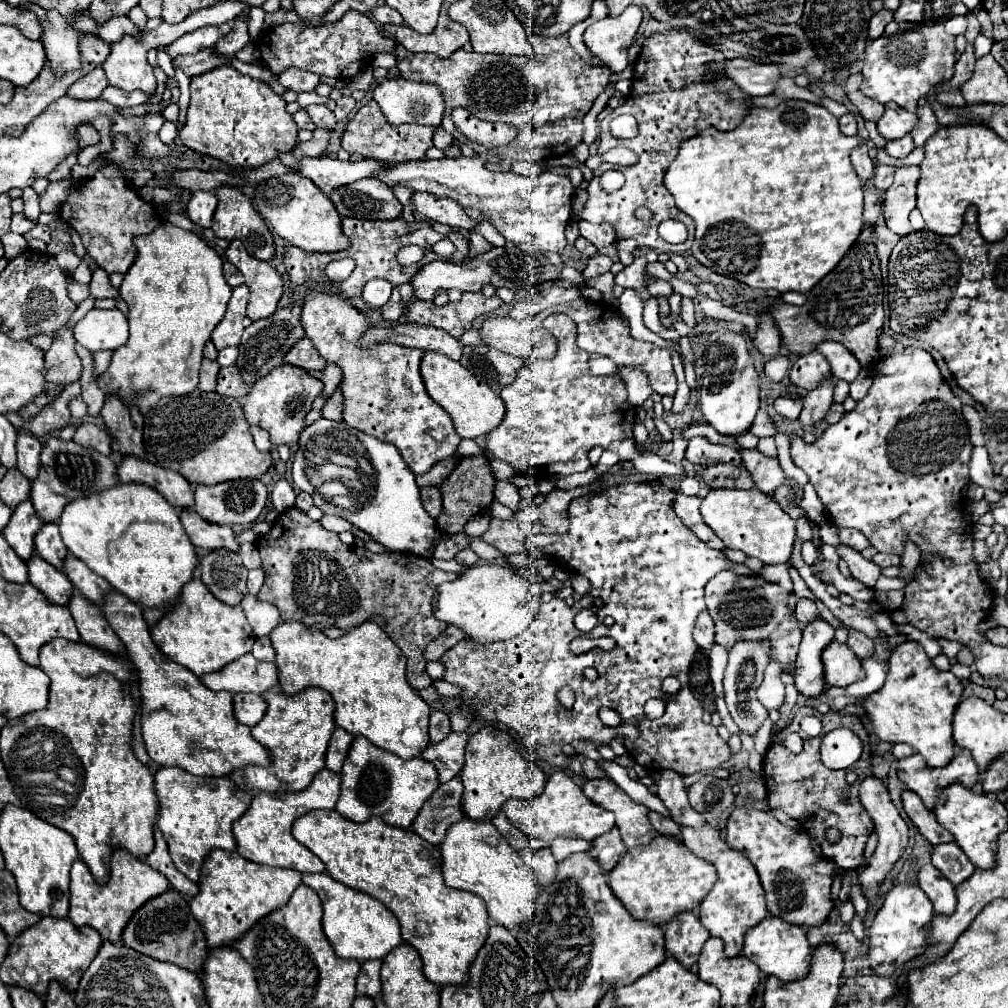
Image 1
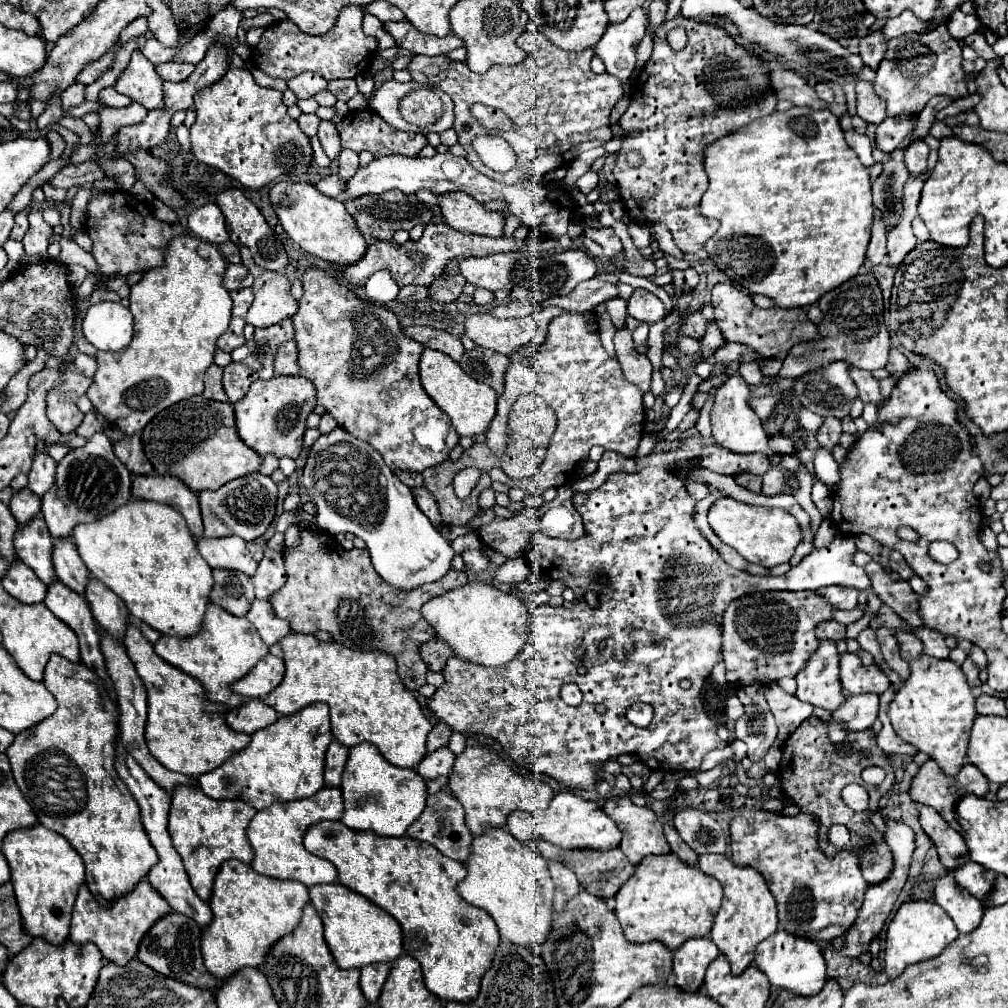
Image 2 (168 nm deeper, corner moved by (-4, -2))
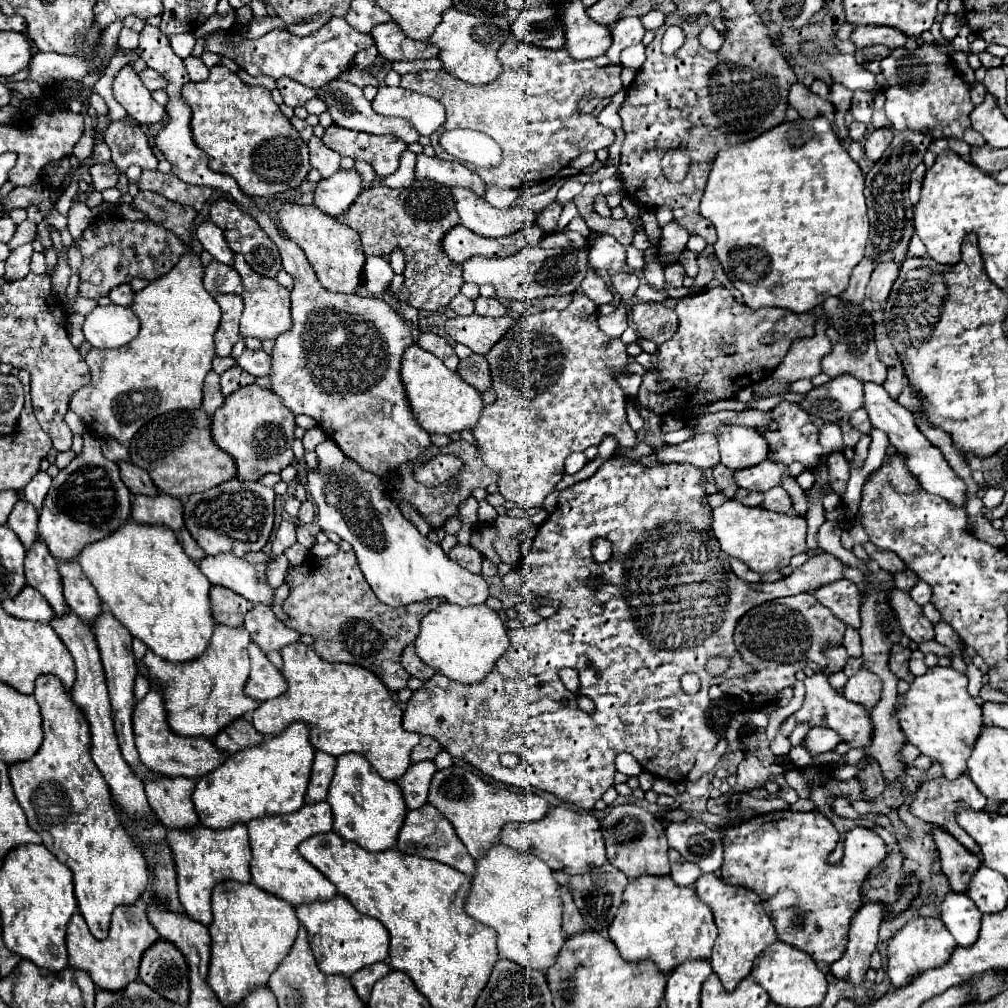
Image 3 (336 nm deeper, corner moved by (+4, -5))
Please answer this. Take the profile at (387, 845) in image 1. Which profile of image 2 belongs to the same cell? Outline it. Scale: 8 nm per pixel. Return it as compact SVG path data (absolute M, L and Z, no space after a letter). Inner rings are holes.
M322 821L310 827L304 837L304 847L312 855L328 859L338 869L338 881L342 885L364 895L400 923L404 933L404 953L420 963L424 983L430 993L438 995L438 999L460 1003L468 1003L478 997L480 979L490 969L494 951L500 943L500 933L494 919L486 911L472 907L458 895L456 887L466 877L464 863L448 859L430 843L414 841L410 837L380 837L352 831L340 821Z

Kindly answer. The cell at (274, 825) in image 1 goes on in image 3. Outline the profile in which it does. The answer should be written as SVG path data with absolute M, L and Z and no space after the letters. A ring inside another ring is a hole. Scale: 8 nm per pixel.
M328 802L304 804L300 810L292 814L278 814L250 820L248 834L252 844L252 862L250 862L252 882L262 890L270 894L274 892L274 896L292 902L292 906L300 906L302 902L314 902L314 900L328 900L336 896L336 886L332 886L330 880L324 874L320 874L320 870L316 870L298 852L298 844L304 838L330 830L332 830L332 808Z

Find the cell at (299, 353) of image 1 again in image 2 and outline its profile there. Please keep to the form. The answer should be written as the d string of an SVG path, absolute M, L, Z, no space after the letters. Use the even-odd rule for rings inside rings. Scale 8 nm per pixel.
M294 341L282 343L282 347L278 347L278 355L274 357L274 373L276 375L298 375Z

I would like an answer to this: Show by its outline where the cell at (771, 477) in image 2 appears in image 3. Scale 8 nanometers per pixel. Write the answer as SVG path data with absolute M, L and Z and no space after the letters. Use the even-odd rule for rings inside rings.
M774 486L772 490L764 492L764 508L772 510L772 512L790 512L790 496L782 486Z

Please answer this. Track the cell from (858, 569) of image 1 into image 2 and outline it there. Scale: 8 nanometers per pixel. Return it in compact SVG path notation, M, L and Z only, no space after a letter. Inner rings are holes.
M875 561L866 565L866 573L872 581L874 593L882 599L882 603L890 605L910 627L924 627L918 615L918 595L912 591L908 581L892 581L888 571Z

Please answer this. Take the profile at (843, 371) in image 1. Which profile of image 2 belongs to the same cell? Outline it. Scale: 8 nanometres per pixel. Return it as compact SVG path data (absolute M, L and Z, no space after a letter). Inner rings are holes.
M850 367L850 377L858 385L860 399L864 403L874 403L876 407L882 407L886 403L886 399L880 395L880 383L872 377L870 371L864 371L864 369L858 369L858 367Z

